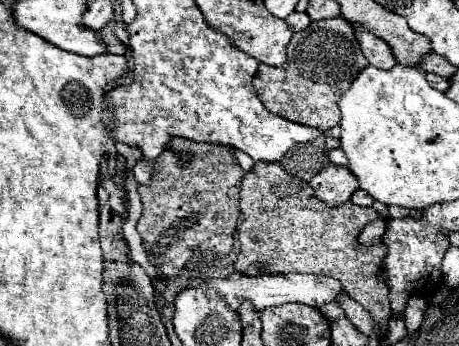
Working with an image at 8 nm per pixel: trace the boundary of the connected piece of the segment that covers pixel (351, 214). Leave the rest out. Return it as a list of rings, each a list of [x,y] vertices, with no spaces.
[[[259,161],[249,173],[245,173],[241,183],[241,213],[243,223],[239,227],[241,253],[237,255],[235,269],[245,273],[251,265],[249,257],[261,257],[261,269],[267,269],[265,257],[287,257],[289,273],[313,273],[329,275],[341,281],[349,297],[365,305],[371,315],[387,329],[387,319],[391,315],[389,307],[389,285],[381,279],[381,269],[387,253],[382,241],[372,245],[359,245],[357,237],[361,229],[379,215],[369,207],[359,207],[347,201],[341,207],[325,207],[309,187],[309,181],[289,175],[279,163]]]

